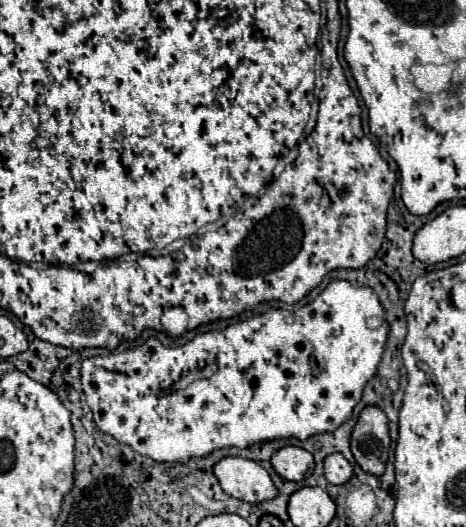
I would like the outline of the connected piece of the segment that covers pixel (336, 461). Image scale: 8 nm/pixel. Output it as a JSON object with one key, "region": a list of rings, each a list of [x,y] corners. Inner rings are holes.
{"region":[[[331,454],[325,460],[325,478],[329,484],[345,484],[353,476],[353,466],[341,456],[341,454]]]}

